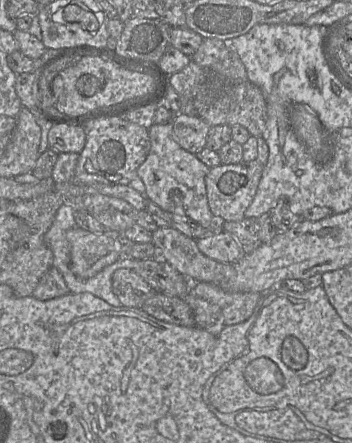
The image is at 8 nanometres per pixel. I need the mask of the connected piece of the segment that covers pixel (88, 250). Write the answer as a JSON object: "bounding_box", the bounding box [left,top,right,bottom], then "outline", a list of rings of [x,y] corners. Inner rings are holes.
{"bounding_box":[66,227,120,280],"outline":[[[78,227],[67,231],[66,238],[69,242],[71,253],[70,269],[75,276],[83,280],[92,278],[105,267],[120,259],[115,238],[111,236],[114,234],[109,231],[107,231],[107,234],[96,234]]]}

